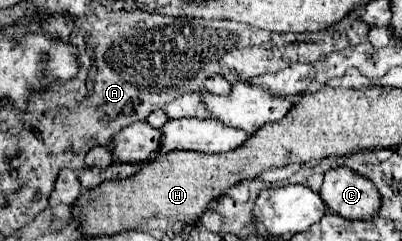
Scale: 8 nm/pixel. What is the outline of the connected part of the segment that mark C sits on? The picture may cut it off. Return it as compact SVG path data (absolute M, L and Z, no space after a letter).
M349 167L329 169L319 195L327 209L343 219L367 219L381 207L381 195L375 185Z

